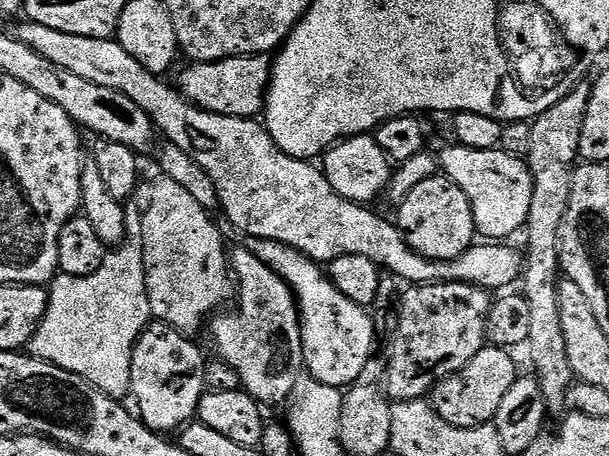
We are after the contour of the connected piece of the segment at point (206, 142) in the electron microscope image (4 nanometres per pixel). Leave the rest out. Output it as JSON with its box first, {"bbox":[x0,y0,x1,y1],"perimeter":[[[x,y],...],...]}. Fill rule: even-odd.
{"bbox":[71,36,519,290],"perimeter":[[[82,36],[72,37],[71,44],[73,44],[73,64],[71,63],[71,71],[78,76],[83,78],[83,82],[91,82],[95,86],[107,86],[107,90],[115,90],[119,94],[123,94],[123,98],[131,98],[131,102],[135,102],[135,106],[139,106],[139,110],[143,110],[149,115],[149,123],[153,125],[154,129],[158,133],[161,132],[168,138],[172,143],[177,144],[179,147],[185,149],[193,158],[194,162],[197,163],[203,171],[209,176],[209,182],[212,191],[217,191],[217,196],[221,199],[221,208],[225,211],[225,216],[238,228],[241,232],[246,232],[249,236],[258,236],[258,241],[261,242],[272,242],[279,244],[285,248],[296,248],[302,256],[308,256],[310,260],[314,262],[328,262],[335,258],[343,258],[347,254],[359,254],[363,258],[371,258],[371,262],[378,264],[386,273],[394,272],[401,280],[406,280],[406,285],[412,286],[415,284],[459,284],[462,282],[476,282],[480,287],[486,290],[494,290],[493,288],[501,288],[504,284],[509,284],[513,279],[518,279],[519,268],[516,268],[513,264],[497,264],[496,247],[485,246],[489,248],[472,247],[464,252],[461,256],[456,256],[454,260],[428,260],[425,256],[420,256],[409,243],[405,241],[405,237],[401,235],[401,229],[397,227],[396,223],[392,219],[384,220],[381,216],[376,216],[372,211],[372,207],[364,204],[356,204],[351,202],[347,198],[343,198],[337,192],[334,192],[331,182],[327,182],[324,171],[316,163],[308,160],[300,160],[294,156],[289,156],[283,149],[281,149],[274,140],[269,136],[269,132],[264,128],[256,119],[244,120],[243,118],[235,118],[234,116],[224,116],[223,114],[215,114],[214,112],[208,112],[203,110],[199,106],[195,106],[191,101],[186,100],[181,95],[180,91],[176,87],[173,88],[169,84],[164,84],[162,77],[156,72],[149,72],[146,70],[136,58],[122,46],[120,39],[110,38],[104,40],[103,38],[83,38]]]}

